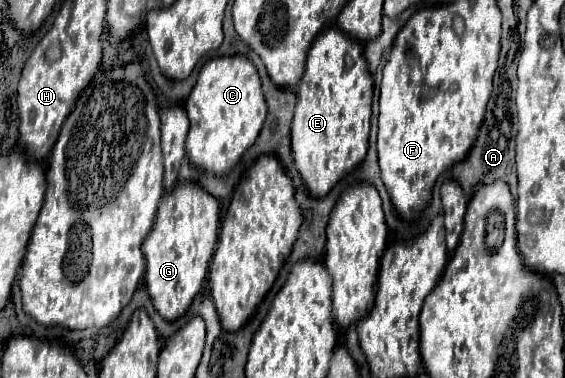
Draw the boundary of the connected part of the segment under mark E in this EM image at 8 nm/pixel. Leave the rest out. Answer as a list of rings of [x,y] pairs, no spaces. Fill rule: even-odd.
[[[331,27],[317,35],[309,55],[305,75],[299,83],[297,91],[297,107],[291,125],[291,151],[295,159],[295,167],[307,185],[311,197],[325,197],[331,187],[349,171],[361,165],[369,149],[369,121],[371,121],[371,97],[373,97],[373,79],[367,69],[367,61],[363,57],[363,47],[355,43],[349,35],[343,35],[337,27]],[[345,55],[355,59],[351,69],[345,69]]]

